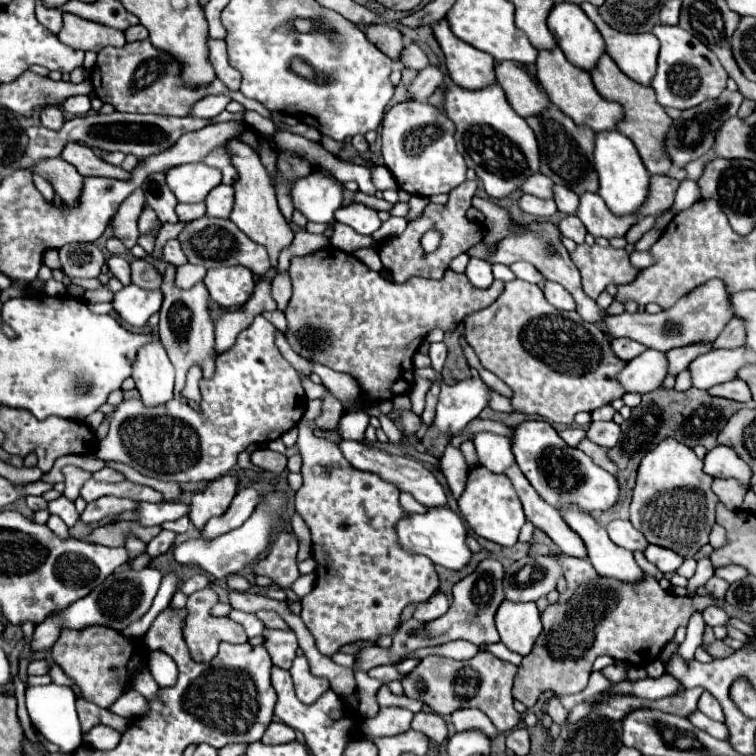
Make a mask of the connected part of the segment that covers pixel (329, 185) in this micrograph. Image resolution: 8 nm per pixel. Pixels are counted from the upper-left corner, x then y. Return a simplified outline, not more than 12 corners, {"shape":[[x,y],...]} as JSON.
{"shape":[[319,172],[293,184],[295,210],[329,224],[343,184]]}

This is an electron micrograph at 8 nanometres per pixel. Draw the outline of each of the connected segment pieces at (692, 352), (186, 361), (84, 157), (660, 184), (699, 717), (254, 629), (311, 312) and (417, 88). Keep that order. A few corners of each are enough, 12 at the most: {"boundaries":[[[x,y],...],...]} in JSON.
{"boundaries":[[[711,344],[683,346],[667,352],[667,372],[677,376],[691,358]],[[167,264],[159,336],[177,370],[175,396],[199,362],[213,374],[211,298],[203,282],[175,286]],[[67,144],[61,158],[81,176],[129,180],[131,174],[107,164],[91,148]],[[651,176],[639,214],[651,216],[673,206],[679,180]],[[699,710],[691,714],[691,724],[711,734],[727,740],[729,730],[725,724],[715,722]],[[231,610],[227,618],[239,622],[251,640],[259,638],[265,626],[255,614]],[[333,246],[293,258],[285,336],[353,376],[407,394],[413,354],[493,304],[495,280],[397,284]],[[435,66],[419,70],[407,86],[407,100],[427,102],[443,84]]]}

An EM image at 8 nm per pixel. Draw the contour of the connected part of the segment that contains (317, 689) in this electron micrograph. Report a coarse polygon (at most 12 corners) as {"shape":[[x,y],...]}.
{"shape":[[305,656],[293,660],[289,672],[297,698],[315,702],[329,690],[327,678],[313,676]]}

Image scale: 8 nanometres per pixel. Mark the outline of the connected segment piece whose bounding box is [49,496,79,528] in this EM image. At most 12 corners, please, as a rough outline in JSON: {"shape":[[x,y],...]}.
{"shape":[[65,496],[49,502],[49,512],[69,528],[79,520],[75,504]]}

